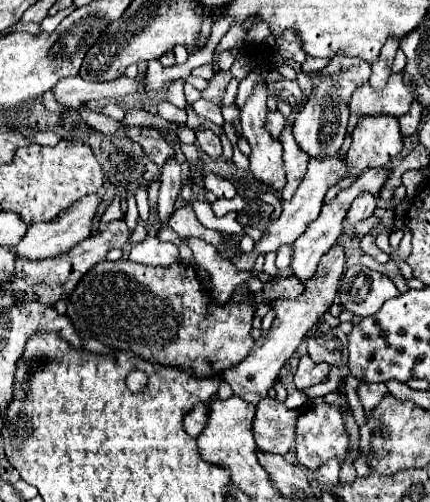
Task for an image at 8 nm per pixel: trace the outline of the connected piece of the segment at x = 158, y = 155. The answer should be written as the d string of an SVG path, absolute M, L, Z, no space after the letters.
M125 127L125 135L127 139L131 139L133 143L139 143L145 151L145 155L157 163L159 167L165 163L165 159L169 159L169 155L175 155L173 145L169 145L161 133L157 129L147 129L147 127Z

